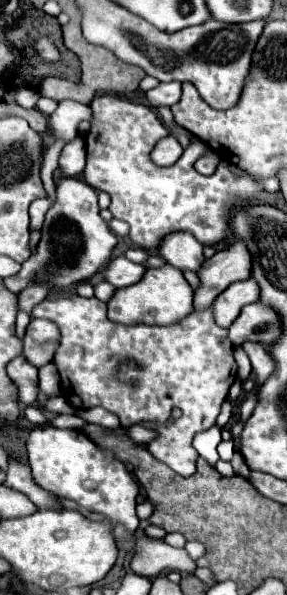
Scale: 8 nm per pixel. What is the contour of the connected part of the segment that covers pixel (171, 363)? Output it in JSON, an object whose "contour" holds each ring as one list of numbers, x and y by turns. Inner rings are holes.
{"contour":[[78,295,72,297,58,297,58,299,44,299,38,303,30,317,44,317,58,325,60,329,60,347,52,363,56,365,62,381,70,387,70,401,76,409,90,409,90,407,104,407,106,411,118,415,122,427,152,423,154,431,158,433,156,439,146,443,146,449,164,465,168,465,174,473,182,477,190,477,196,471,196,449,192,447,192,437,198,431,210,429,216,423,220,413,220,405,224,403,230,385,236,379,236,363,232,357,234,347,226,341,226,329,218,327,212,319,212,309,202,313,190,313,188,317,172,323,172,325,124,325,114,323,106,315,106,303,98,301,96,297,84,299],[112,359,128,359,132,361,138,371,134,383,124,383,120,379,120,371,112,365],[178,407,182,415,176,421,170,421,172,409]]}

